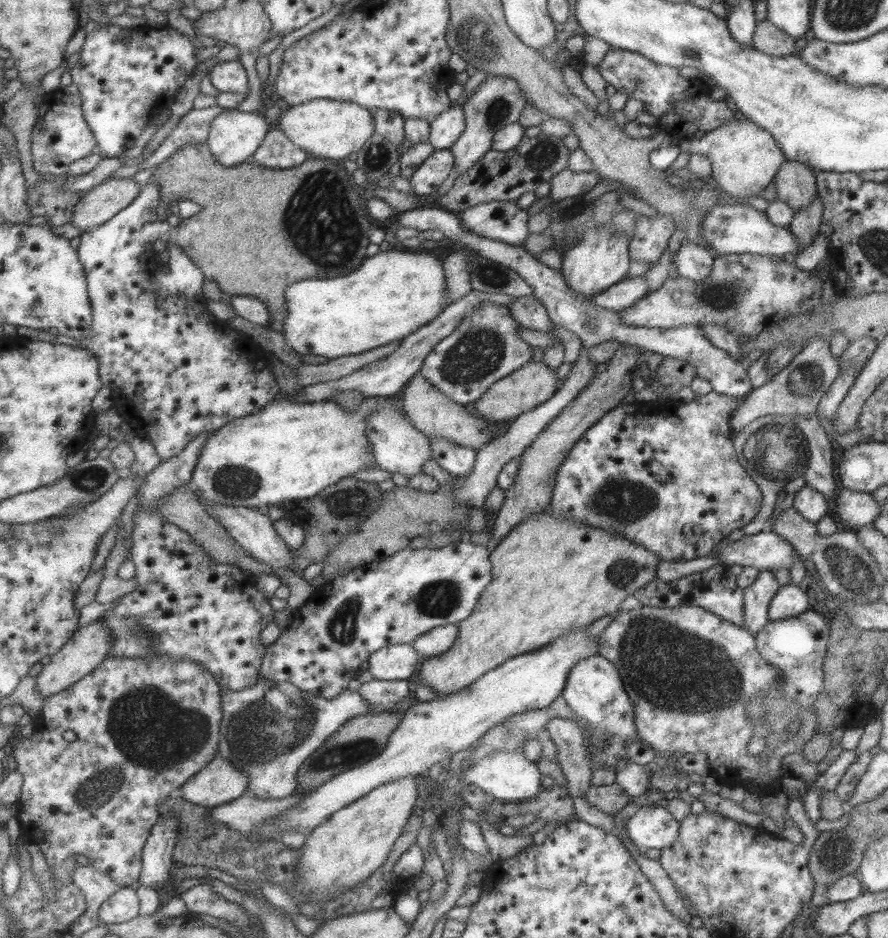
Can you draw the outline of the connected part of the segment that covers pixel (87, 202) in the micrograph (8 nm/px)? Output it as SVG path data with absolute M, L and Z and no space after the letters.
M131 178L104 180L82 196L74 207L70 224L81 233L91 230L125 208L140 189L141 185L131 181Z

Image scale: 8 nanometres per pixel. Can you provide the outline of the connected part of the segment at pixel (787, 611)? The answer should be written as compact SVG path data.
M781 585L771 597L767 616L771 620L791 618L807 611L807 595L797 585Z

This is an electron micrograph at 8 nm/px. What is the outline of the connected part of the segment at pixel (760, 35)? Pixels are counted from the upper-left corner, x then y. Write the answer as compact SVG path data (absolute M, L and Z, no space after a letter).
M768 20L759 21L752 37L753 48L763 54L785 56L797 53L795 39L778 30Z

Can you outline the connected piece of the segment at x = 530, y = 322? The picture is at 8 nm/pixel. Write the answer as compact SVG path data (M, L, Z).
M532 295L515 297L509 303L508 310L518 325L552 333L545 307Z

